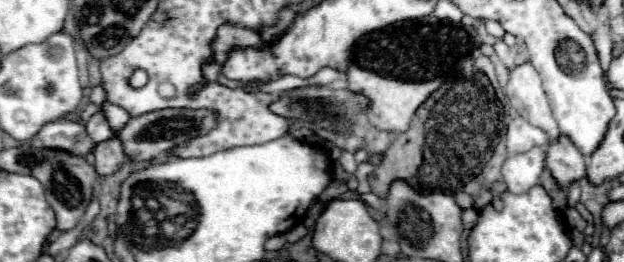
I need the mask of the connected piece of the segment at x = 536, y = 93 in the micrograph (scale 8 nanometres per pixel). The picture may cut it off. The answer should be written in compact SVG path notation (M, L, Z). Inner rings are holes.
M524 63L512 69L512 75L506 87L506 97L528 123L540 127L548 135L550 145L558 141L560 137L558 123L552 117L546 93L542 89L542 81L530 63Z

